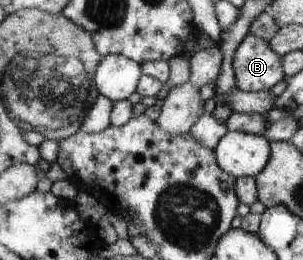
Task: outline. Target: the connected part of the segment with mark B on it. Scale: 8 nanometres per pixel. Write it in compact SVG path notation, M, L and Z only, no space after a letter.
M250 32L234 50L232 68L237 88L244 92L270 90L285 77L282 56L269 41Z

